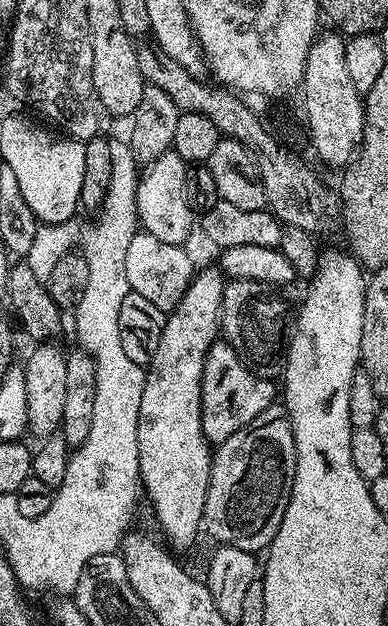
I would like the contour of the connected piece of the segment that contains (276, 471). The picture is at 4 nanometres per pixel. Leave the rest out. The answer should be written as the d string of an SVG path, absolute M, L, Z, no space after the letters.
M273 402L213 451L203 523L221 545L260 554L282 526L296 469L296 443L283 403Z

